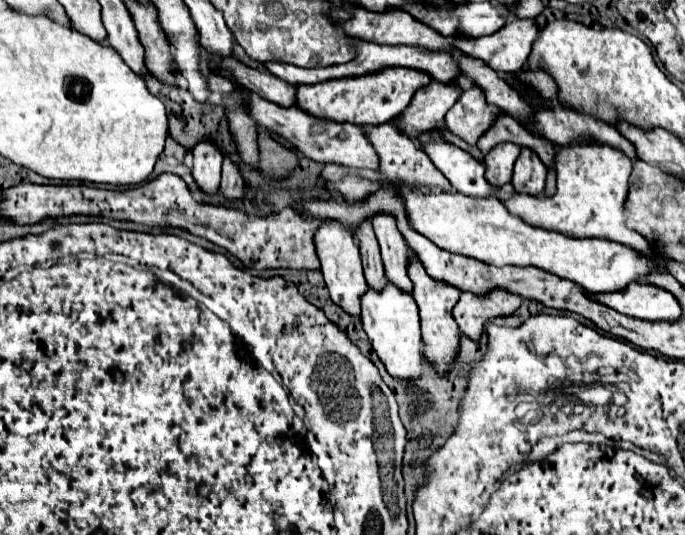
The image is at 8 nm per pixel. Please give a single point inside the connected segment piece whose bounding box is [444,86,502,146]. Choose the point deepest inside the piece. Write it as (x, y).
(471, 115)

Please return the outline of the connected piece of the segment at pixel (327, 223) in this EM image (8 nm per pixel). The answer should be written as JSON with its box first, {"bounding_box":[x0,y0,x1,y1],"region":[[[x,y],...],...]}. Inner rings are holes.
{"bounding_box":[314,220,368,316],"region":[[[322,220],[322,224],[318,226],[314,234],[314,246],[320,258],[320,268],[322,268],[326,286],[330,290],[330,298],[334,300],[334,304],[342,306],[348,314],[360,316],[360,292],[364,292],[368,284],[362,274],[360,252],[358,252],[358,244],[354,242],[352,232],[344,228],[344,224],[340,224],[338,220]]]}

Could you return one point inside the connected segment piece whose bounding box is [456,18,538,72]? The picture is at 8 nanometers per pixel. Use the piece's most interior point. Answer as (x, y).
(504, 51)

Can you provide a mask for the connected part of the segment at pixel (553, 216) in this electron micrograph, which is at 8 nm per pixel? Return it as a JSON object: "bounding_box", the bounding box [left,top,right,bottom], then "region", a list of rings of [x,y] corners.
{"bounding_box":[504,142,652,252],"region":[[[576,142],[560,148],[560,152],[556,154],[556,164],[560,164],[560,186],[552,198],[514,194],[504,202],[506,210],[536,228],[576,238],[616,240],[620,244],[644,248],[644,252],[652,252],[644,236],[626,226],[624,206],[628,198],[632,162],[622,152],[596,142]]]}

